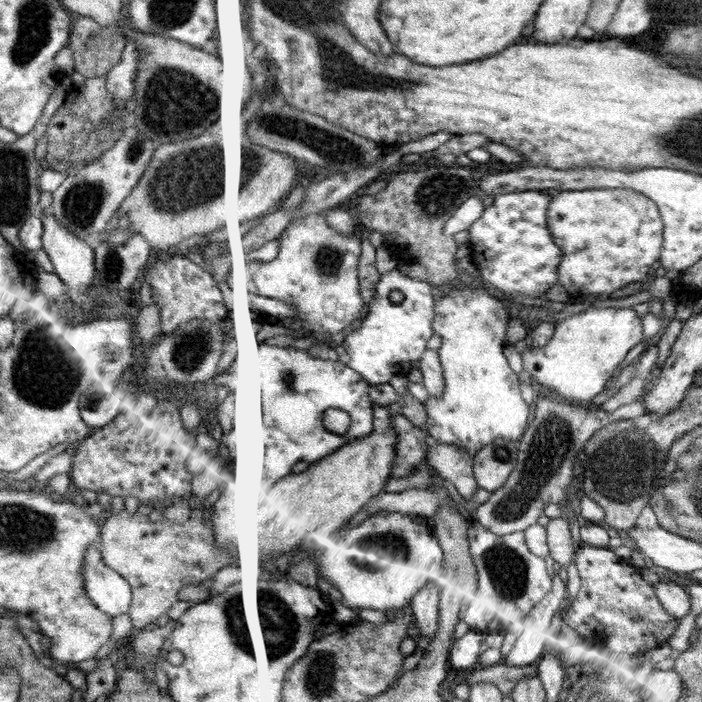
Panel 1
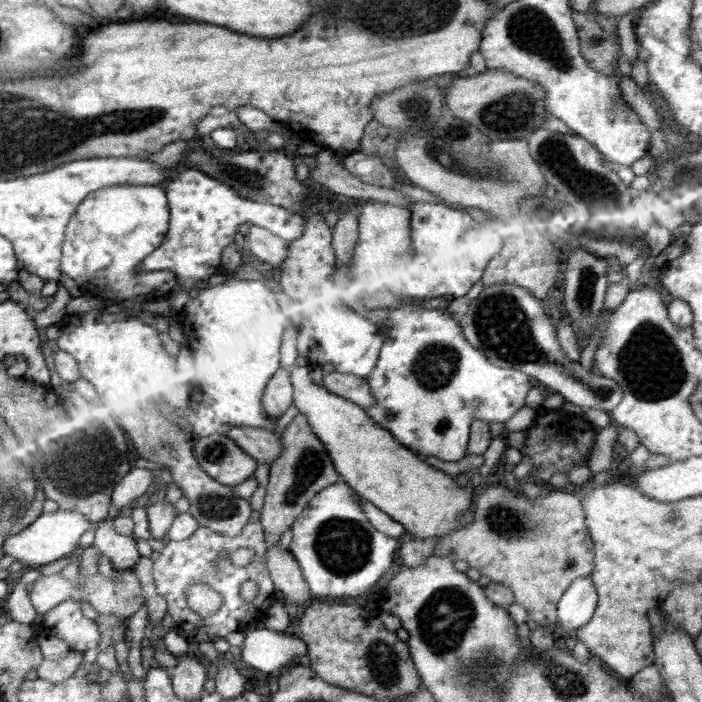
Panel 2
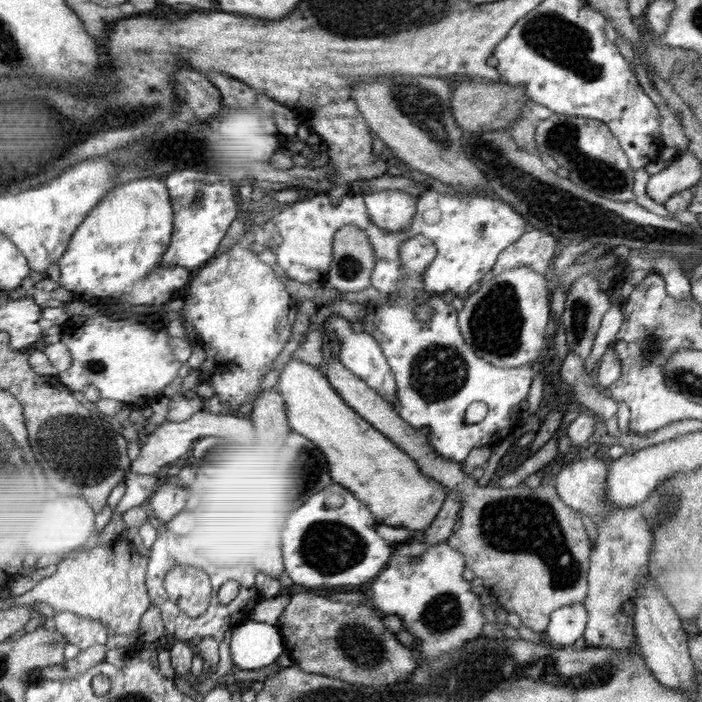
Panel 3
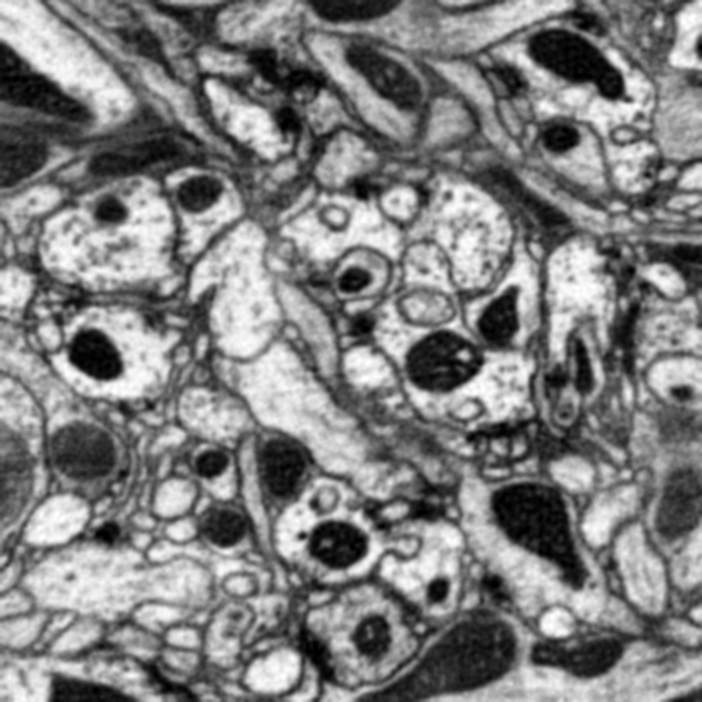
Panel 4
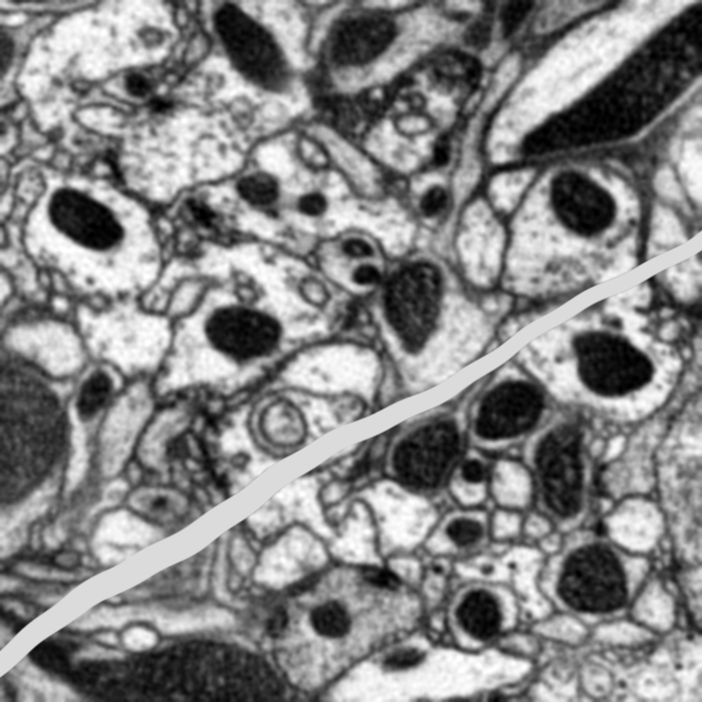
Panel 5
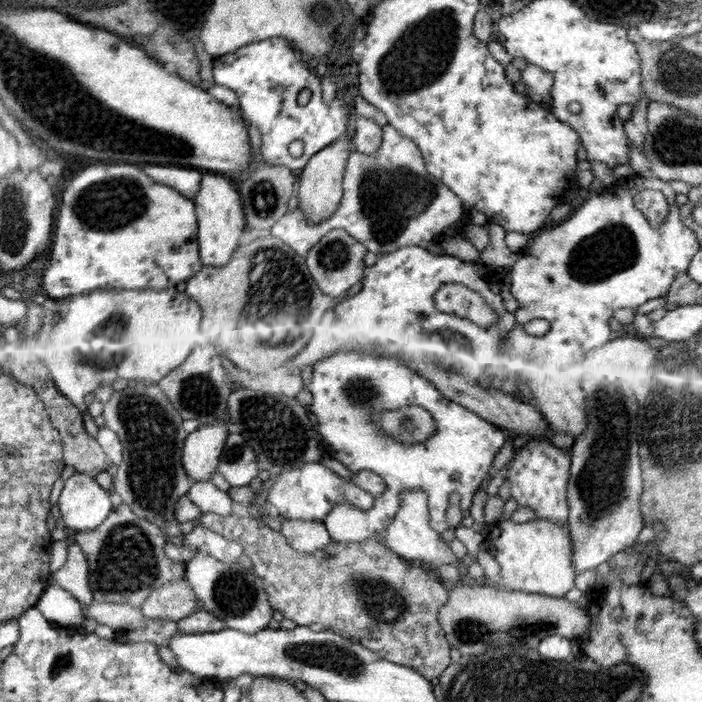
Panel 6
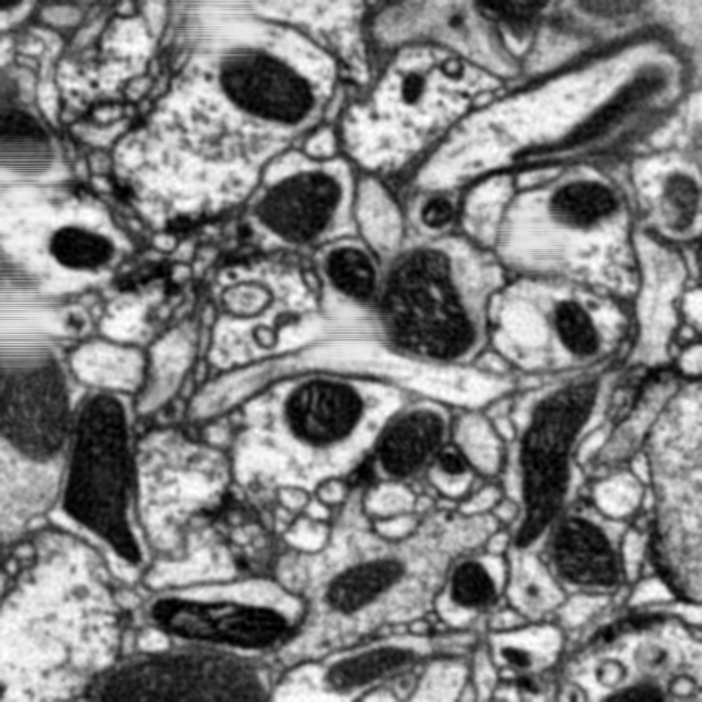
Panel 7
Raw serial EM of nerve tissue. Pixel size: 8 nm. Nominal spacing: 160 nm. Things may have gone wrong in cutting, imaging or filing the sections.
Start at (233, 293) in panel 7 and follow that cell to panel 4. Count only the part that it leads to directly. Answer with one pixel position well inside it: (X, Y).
(579, 284)

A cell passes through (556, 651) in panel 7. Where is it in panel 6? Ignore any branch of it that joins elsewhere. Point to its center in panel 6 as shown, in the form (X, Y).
(346, 673)

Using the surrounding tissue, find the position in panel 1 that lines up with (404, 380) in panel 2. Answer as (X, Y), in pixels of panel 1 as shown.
(318, 388)

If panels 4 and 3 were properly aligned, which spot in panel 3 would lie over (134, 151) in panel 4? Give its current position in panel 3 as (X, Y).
(138, 148)

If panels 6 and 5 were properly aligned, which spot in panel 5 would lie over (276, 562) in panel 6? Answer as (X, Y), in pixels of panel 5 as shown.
(435, 577)

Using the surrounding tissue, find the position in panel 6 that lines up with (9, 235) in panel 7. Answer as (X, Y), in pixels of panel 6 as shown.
(688, 238)

